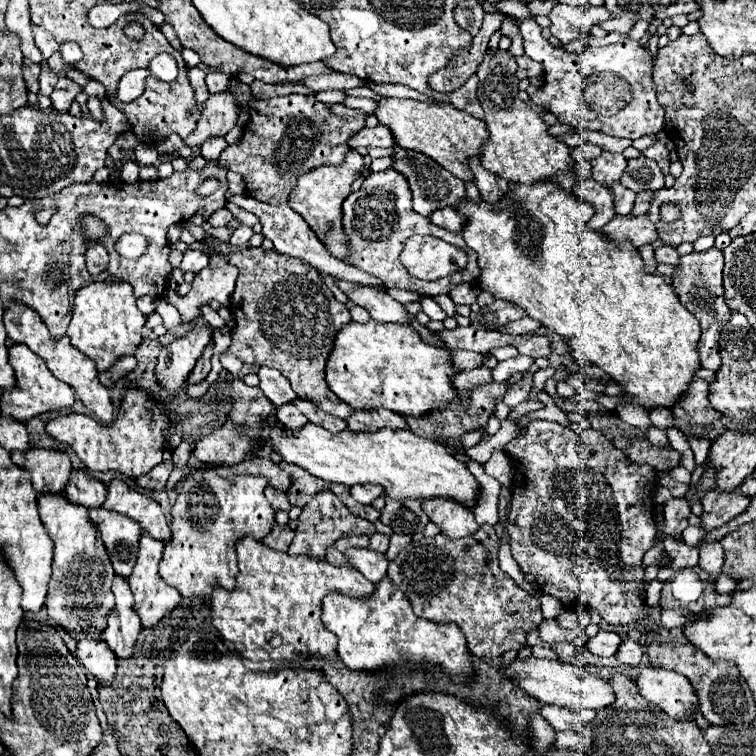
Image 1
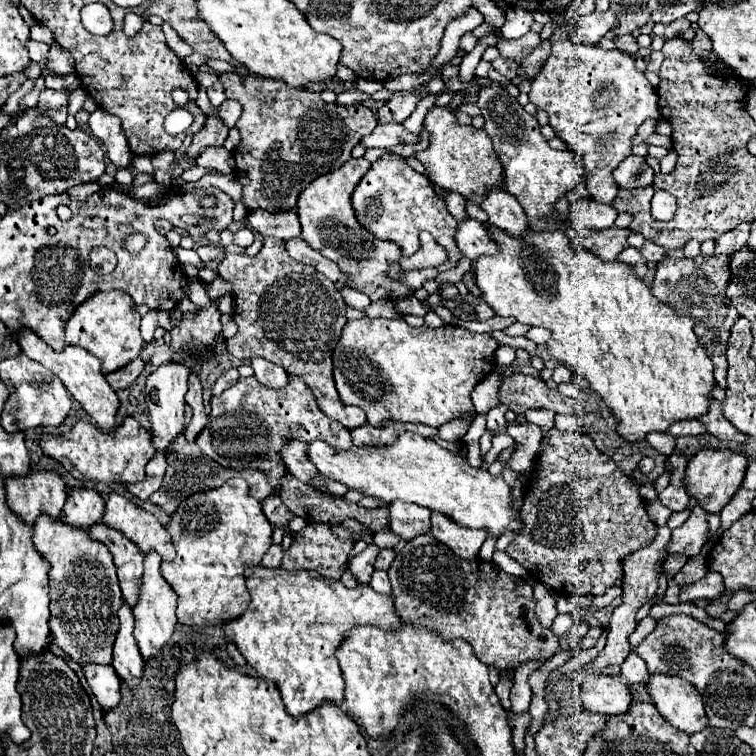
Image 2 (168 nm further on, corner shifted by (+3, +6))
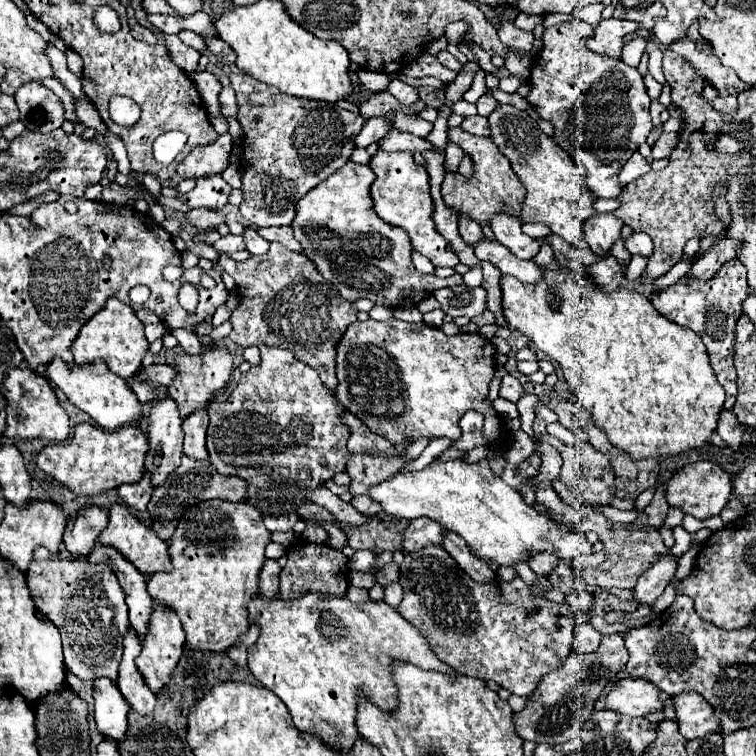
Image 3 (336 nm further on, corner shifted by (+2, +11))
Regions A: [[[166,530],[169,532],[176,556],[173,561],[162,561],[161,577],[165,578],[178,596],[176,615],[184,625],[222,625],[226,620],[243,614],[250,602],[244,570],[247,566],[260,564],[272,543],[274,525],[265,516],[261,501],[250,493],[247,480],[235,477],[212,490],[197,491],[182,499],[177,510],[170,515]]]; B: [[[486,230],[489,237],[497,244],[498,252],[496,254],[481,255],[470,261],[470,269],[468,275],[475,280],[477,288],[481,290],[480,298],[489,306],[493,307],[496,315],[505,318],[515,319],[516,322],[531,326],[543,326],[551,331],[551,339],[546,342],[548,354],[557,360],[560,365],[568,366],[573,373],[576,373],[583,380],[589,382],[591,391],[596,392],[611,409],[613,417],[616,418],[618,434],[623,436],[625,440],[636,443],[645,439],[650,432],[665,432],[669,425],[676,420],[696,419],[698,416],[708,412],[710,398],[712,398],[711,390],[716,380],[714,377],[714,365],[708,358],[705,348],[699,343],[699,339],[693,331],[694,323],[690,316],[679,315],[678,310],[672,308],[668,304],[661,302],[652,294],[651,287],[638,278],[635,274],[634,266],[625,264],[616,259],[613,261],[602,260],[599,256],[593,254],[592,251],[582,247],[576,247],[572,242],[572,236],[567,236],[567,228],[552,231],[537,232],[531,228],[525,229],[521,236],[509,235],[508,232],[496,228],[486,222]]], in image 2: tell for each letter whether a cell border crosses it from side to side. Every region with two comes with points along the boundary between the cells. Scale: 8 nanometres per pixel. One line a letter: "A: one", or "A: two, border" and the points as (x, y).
A: one
B: one

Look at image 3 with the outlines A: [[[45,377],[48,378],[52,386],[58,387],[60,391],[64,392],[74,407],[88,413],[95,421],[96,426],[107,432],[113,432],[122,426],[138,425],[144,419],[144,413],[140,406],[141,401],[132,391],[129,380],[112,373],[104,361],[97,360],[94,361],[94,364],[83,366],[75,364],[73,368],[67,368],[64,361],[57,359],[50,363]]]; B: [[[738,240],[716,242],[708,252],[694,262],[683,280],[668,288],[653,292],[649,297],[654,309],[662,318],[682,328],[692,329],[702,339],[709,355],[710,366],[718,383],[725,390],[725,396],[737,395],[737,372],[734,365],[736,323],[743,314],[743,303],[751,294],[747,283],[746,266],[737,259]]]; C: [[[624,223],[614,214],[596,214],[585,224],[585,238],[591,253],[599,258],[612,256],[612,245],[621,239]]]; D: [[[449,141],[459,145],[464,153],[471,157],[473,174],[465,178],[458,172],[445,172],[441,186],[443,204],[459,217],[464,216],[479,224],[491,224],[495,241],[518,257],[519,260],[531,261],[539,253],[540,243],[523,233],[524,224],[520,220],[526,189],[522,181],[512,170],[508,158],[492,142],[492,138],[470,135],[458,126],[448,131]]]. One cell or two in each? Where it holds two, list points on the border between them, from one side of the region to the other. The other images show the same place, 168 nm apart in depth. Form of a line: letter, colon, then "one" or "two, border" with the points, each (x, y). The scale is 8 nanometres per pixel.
A: one
B: two, border (736, 258), (728, 260), (713, 277), (707, 280), (685, 278)
C: one
D: two, border (519, 218), (501, 212), (490, 220), (491, 223)

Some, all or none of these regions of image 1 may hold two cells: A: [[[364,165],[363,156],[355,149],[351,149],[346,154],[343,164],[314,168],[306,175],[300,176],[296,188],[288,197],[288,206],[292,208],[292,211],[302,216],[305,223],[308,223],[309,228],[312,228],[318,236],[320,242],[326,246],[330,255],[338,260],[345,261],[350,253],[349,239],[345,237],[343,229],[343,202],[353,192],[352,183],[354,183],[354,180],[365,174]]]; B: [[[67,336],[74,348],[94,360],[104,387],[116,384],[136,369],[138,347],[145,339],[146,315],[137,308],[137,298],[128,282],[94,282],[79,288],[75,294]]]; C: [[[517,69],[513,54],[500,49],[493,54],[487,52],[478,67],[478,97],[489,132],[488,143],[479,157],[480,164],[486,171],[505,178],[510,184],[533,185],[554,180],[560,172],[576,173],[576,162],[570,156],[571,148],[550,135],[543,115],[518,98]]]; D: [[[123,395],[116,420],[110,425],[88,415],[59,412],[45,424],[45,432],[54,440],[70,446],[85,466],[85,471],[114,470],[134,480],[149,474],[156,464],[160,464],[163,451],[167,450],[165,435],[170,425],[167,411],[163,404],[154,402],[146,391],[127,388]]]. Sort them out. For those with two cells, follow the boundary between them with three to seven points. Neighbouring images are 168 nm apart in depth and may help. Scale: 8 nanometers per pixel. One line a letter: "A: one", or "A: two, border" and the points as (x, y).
A: one
B: two, border (134, 356), (124, 355), (102, 372)
C: one
D: one

